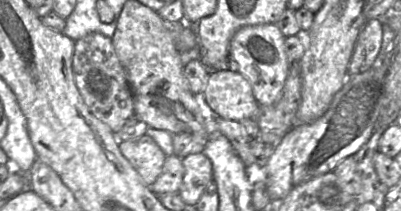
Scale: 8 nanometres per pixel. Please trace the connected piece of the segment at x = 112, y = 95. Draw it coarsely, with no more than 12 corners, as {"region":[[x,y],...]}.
{"region":[[112,39],[75,41],[72,70],[91,113],[113,133],[134,115]]}

